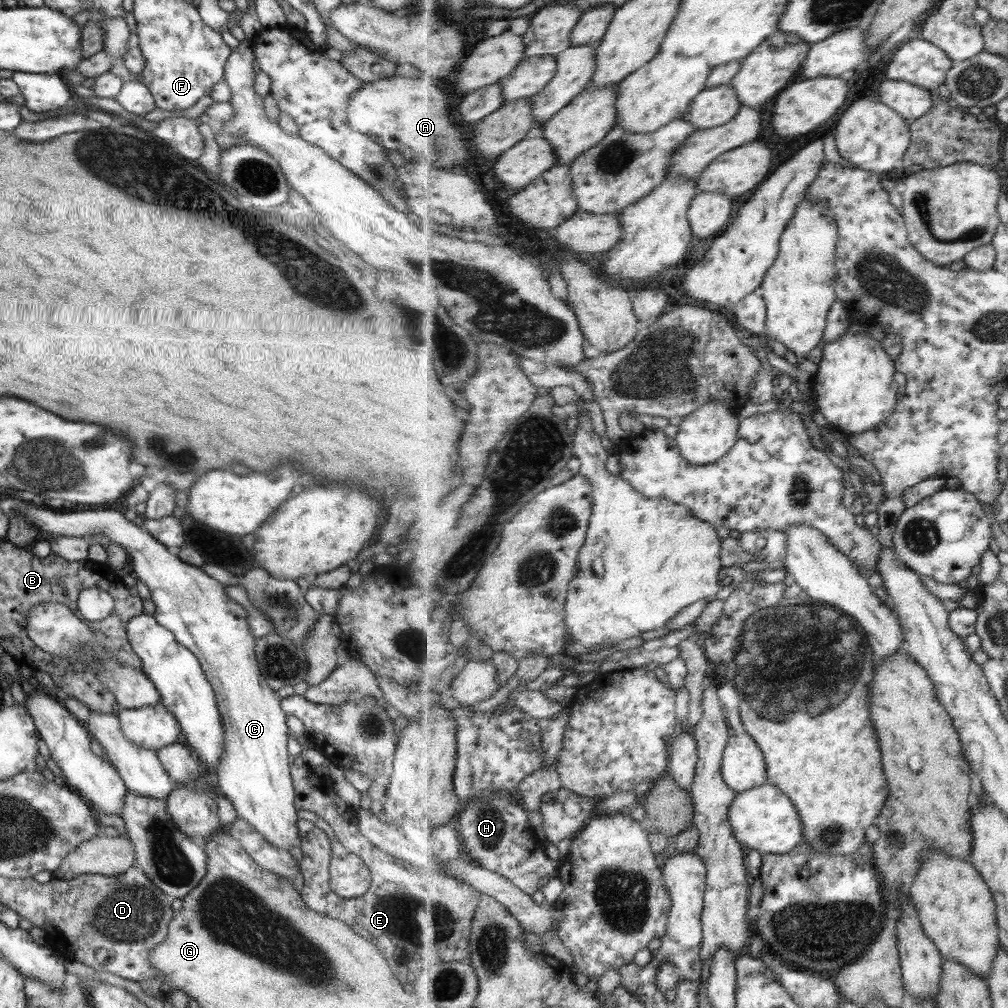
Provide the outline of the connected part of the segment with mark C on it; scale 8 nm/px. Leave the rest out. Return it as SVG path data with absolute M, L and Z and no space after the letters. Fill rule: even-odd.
M24 504L12 505L13 515L22 515L41 533L42 538L50 536L86 537L106 535L112 544L120 544L130 558L128 570L133 576L148 586L152 602L156 609L153 617L156 622L170 630L178 641L200 661L208 682L216 695L216 704L222 715L223 740L222 756L218 760L216 790L228 799L236 810L237 816L246 820L250 826L262 834L268 842L287 851L298 845L302 836L298 836L298 809L294 806L294 785L290 777L290 766L293 758L288 754L288 738L291 732L286 719L287 714L281 707L281 697L264 678L255 653L255 637L248 627L248 612L236 601L228 597L225 585L210 577L200 567L182 562L172 550L158 542L154 536L146 532L141 524L128 521L124 514L112 509L74 510L74 512L50 512Z

